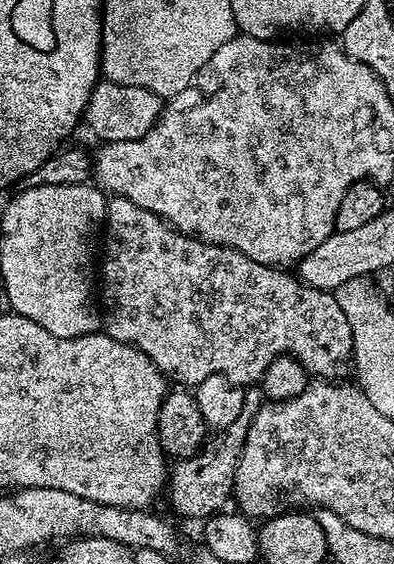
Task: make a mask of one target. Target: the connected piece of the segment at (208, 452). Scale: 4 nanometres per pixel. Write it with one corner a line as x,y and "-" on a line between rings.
234,426
218,431
210,435
205,443
201,445
200,450
194,456
189,456
185,460
177,460
172,465
171,471
167,477
167,497
169,504
181,516
201,516
208,518
216,513
220,513
225,503
230,503
233,495
233,479
237,463
241,457
241,445
245,442
245,428

